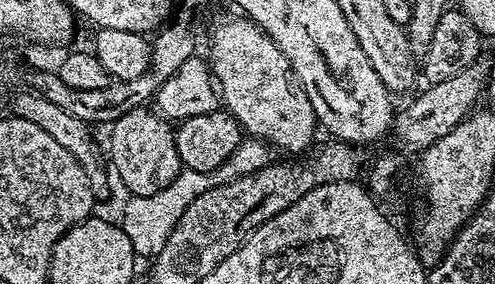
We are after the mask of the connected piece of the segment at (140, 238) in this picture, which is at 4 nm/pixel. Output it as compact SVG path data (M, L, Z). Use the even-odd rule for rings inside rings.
M246 138L213 174L182 169L170 185L160 189L155 195L148 197L133 195L129 197L122 220L120 219L120 227L123 228L129 241L132 242L135 255L140 258L142 256L147 256L147 258L156 257L164 248L164 244L166 244L184 210L200 194L210 189L214 184L229 183L245 175L253 176L255 172L267 167L273 161L273 159L271 160L271 152L273 152L271 147L265 141L257 138Z

